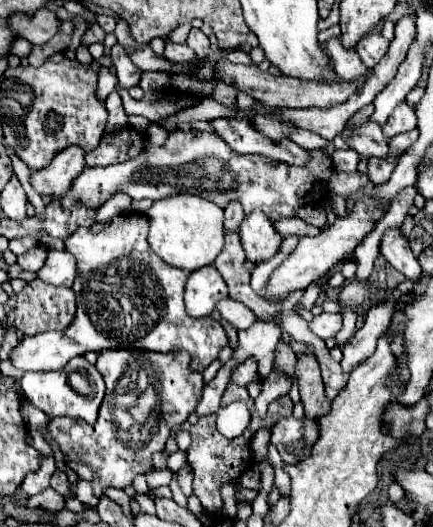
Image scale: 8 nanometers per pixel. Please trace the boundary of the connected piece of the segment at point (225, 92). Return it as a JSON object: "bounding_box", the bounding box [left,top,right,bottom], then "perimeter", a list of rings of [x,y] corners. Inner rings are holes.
{"bounding_box":[212,82,236,106],"perimeter":[[[216,82],[216,94],[212,98],[230,106],[232,102],[236,102],[236,90],[234,90],[234,86],[226,86],[224,82]]]}

